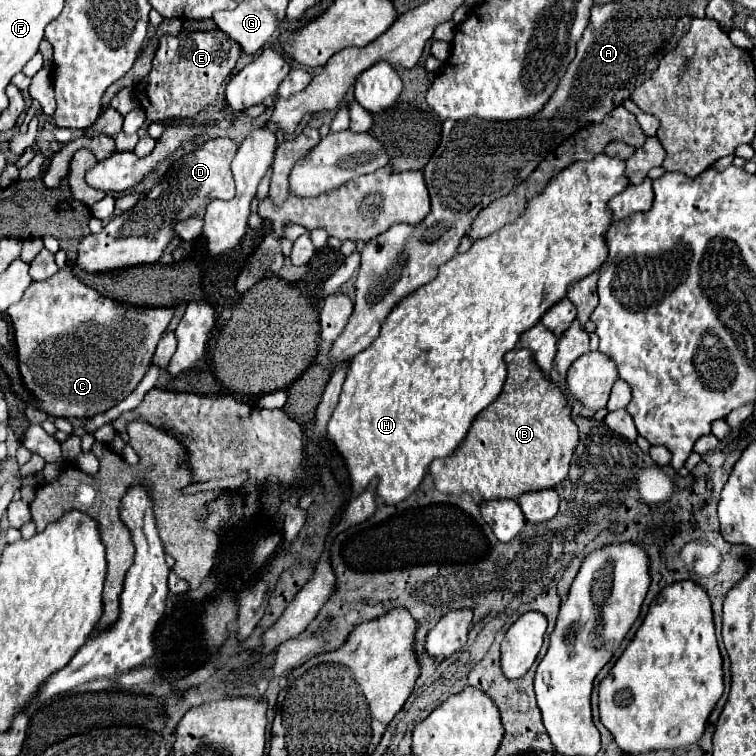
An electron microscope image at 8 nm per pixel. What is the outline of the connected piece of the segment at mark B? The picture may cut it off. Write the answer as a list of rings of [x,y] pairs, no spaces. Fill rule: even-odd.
[[[515,348],[505,354],[507,380],[505,390],[491,402],[471,424],[465,440],[449,458],[437,458],[429,466],[435,488],[447,496],[479,494],[481,500],[517,500],[521,494],[555,488],[567,478],[571,456],[577,446],[577,426],[571,420],[571,408],[561,390],[533,364],[531,352],[525,348]]]

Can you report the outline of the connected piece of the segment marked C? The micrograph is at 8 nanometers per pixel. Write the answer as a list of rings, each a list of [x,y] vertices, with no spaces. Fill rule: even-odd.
[[[65,268],[49,280],[33,282],[25,290],[21,302],[13,304],[7,314],[11,316],[15,328],[19,370],[25,386],[39,400],[37,408],[51,416],[91,418],[113,408],[135,390],[151,366],[155,346],[161,334],[167,330],[175,308],[143,308],[113,302],[79,282],[73,272]]]

